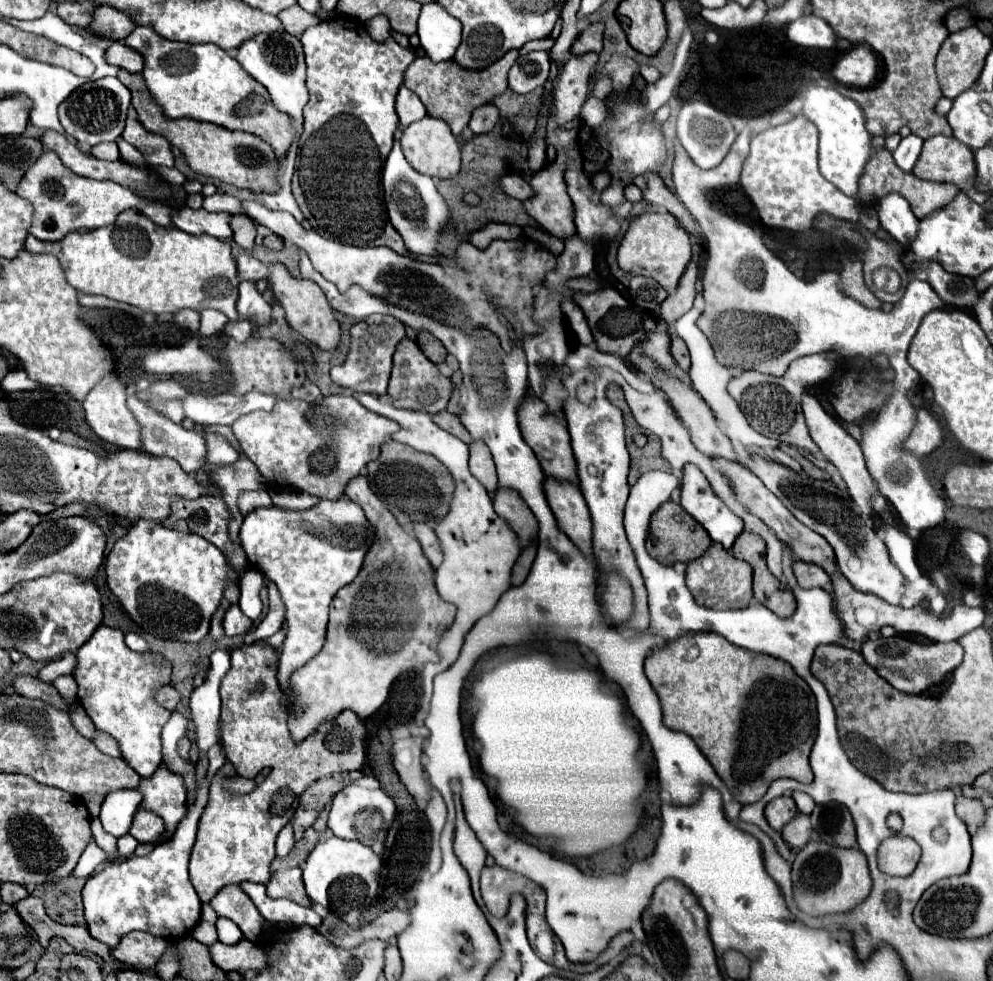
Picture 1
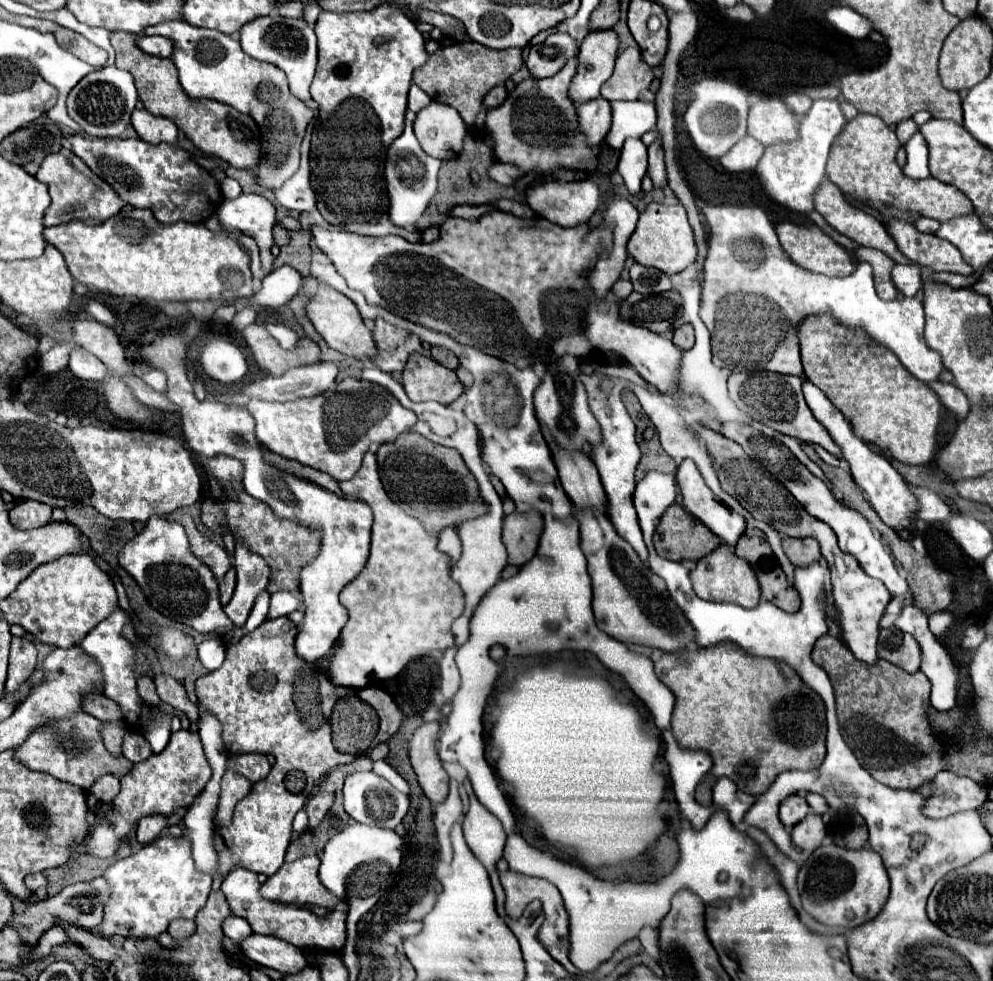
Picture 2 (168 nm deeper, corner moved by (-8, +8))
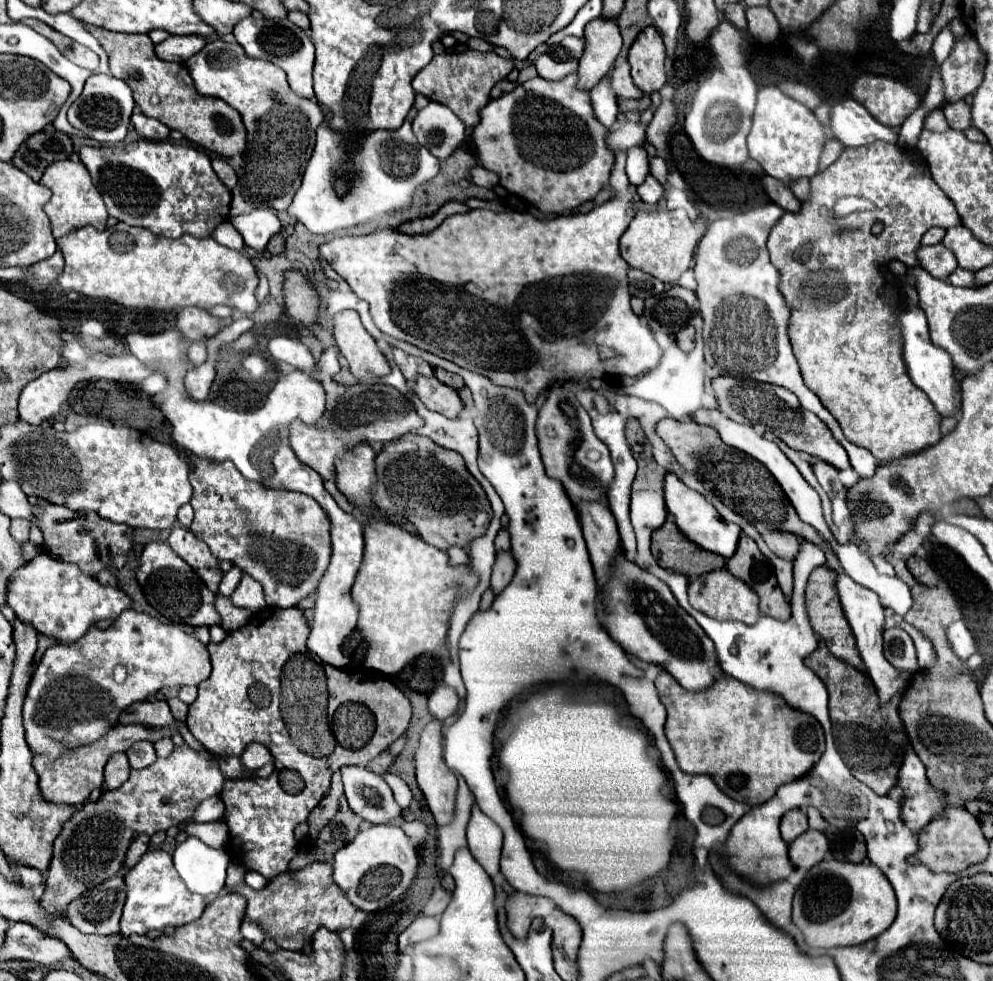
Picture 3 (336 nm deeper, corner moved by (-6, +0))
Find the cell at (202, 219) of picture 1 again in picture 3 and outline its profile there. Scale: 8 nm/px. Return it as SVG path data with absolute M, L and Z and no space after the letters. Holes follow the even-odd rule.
M255 210L237 218L229 218L233 226L243 236L245 244L251 246L255 252L263 252L269 238L281 230L281 220L273 210Z

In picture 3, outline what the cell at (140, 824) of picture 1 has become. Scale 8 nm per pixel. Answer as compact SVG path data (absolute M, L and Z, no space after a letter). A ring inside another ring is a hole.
M137 836L137 838L131 842L129 850L127 850L125 866L127 866L127 868L133 868L147 850L149 850L149 838L147 838L147 836Z

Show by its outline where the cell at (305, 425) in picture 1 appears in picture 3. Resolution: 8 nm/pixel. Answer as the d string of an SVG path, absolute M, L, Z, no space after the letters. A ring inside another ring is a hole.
M361 382L349 386L345 394L333 402L331 422L323 420L319 426L307 426L295 420L289 426L289 442L303 464L317 470L323 480L335 480L335 458L345 452L345 446L355 446L359 442L391 442L403 434L417 432L421 426L423 418L399 390L387 384Z

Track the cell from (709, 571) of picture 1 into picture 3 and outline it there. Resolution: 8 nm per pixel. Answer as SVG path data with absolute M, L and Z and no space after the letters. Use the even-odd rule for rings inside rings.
M727 568L709 572L707 576L699 576L695 580L689 582L689 602L695 610L711 616L711 618L719 618L719 620L739 620L743 624L755 624L759 620L759 596L747 586L743 584L743 580L731 576L727 572Z

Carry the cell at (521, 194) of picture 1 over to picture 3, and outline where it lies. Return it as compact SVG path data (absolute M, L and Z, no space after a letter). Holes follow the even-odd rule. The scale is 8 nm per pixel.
M473 166L473 168L469 170L469 174L471 174L471 178L473 178L473 182L475 182L477 186L493 188L493 186L497 186L497 184L499 184L497 176L495 176L491 170L483 168L483 166Z

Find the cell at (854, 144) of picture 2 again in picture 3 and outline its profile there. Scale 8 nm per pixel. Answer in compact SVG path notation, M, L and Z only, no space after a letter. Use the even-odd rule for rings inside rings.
M875 142L871 146L859 146L859 148L845 148L843 154L823 172L817 172L809 184L811 184L811 194L805 202L801 202L799 212L785 212L777 224L773 226L771 234L769 234L769 254L771 254L771 262L773 266L779 270L781 274L781 282L779 282L779 290L787 302L787 308L791 310L791 318L789 318L789 326L787 326L787 334L793 346L793 354L799 362L805 386L817 394L817 398L821 400L821 404L835 416L835 420L839 422L843 434L847 436L847 440L855 442L857 446L867 448L879 462L887 462L887 460L897 460L901 456L907 456L911 452L921 452L927 446L933 446L935 442L939 442L941 438L941 430L939 430L939 422L941 422L941 414L935 410L935 406L931 404L931 400L927 398L927 394L917 388L905 368L903 362L903 348L899 348L901 344L901 330L897 328L895 318L899 316L899 312L905 310L905 302L899 298L893 298L893 294L901 294L901 286L897 282L897 278L893 274L887 274L887 266L891 260L899 260L907 266L917 268L919 260L917 260L917 250L921 246L921 236L937 224L943 224L943 228L951 228L951 226L959 226L959 214L953 206L953 202L945 196L945 192L933 182L929 168L923 162L911 162L915 160L911 154L915 154L913 150L901 148L897 144L889 144L889 142ZM875 222L883 222L885 228L879 236L871 234L871 226Z

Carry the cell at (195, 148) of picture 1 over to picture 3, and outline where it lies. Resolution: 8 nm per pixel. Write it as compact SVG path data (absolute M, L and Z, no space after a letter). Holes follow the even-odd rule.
M85 24L85 28L99 40L103 50L109 56L109 68L115 78L121 78L131 90L135 104L143 114L151 118L159 118L167 128L179 130L187 140L205 146L207 150L231 158L245 150L245 126L235 108L231 108L221 98L203 96L195 90L193 78L185 64L165 62L157 58L155 44L147 34L123 34L111 32L93 24Z

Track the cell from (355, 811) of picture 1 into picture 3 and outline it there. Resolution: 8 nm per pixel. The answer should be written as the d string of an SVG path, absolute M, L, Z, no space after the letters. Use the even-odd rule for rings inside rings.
M345 766L341 770L341 778L351 810L367 822L385 824L393 822L393 818L401 814L401 808L381 774L363 766Z

